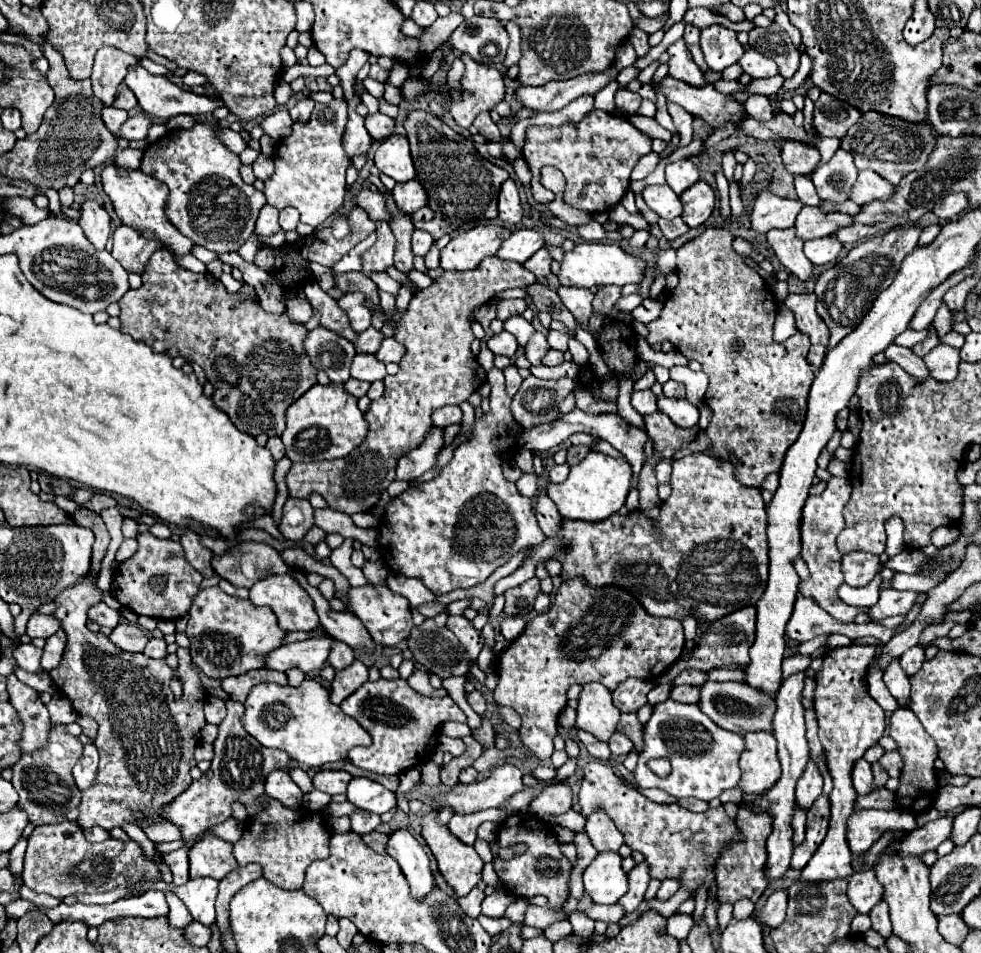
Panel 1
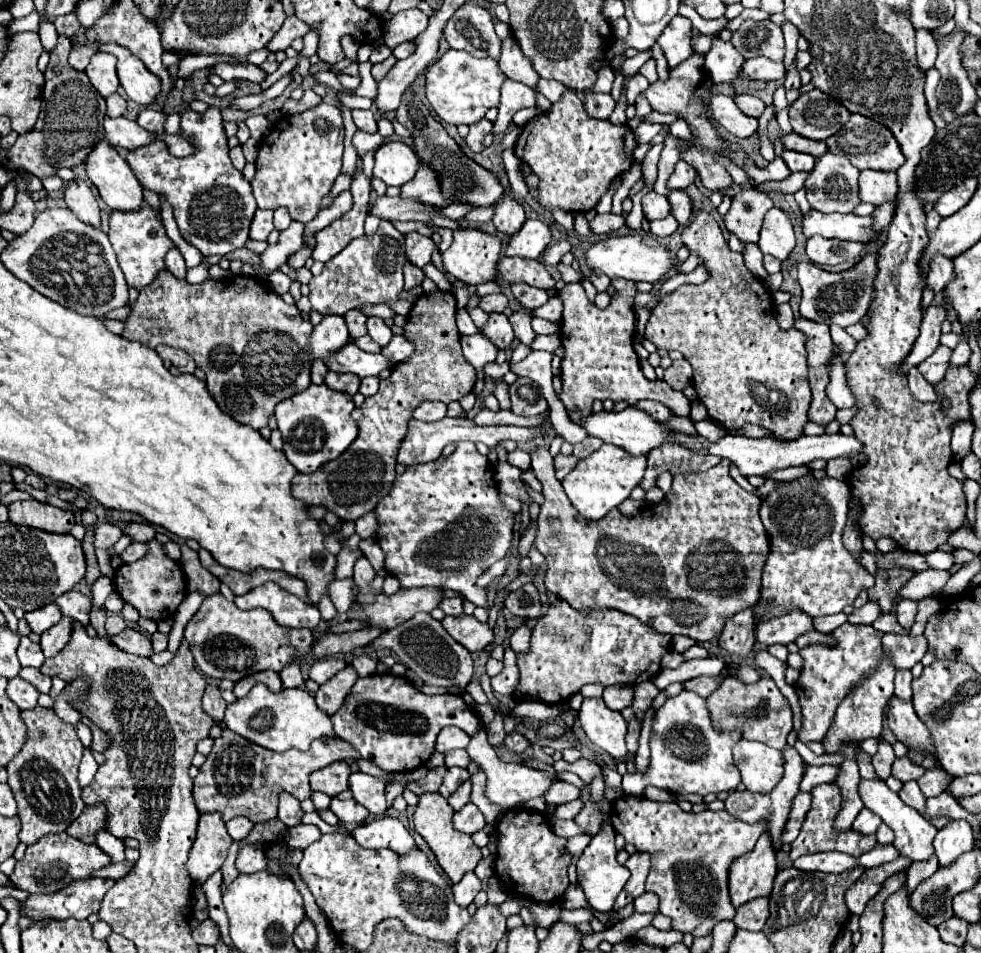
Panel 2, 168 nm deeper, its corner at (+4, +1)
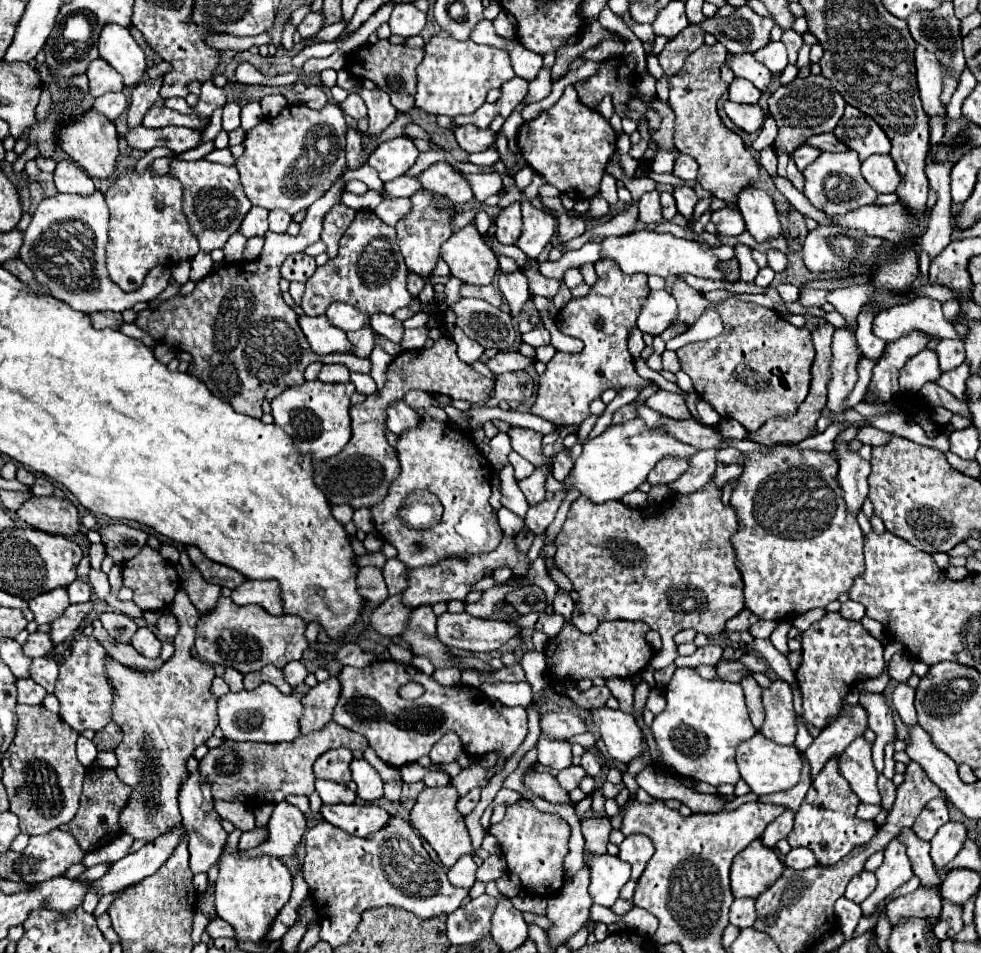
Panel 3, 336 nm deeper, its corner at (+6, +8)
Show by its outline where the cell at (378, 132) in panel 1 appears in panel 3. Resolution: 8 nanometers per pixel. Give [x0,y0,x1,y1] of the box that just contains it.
[341,93,367,119]

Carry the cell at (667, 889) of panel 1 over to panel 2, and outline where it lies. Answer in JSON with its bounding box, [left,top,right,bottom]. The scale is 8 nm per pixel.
[633,894,657,914]

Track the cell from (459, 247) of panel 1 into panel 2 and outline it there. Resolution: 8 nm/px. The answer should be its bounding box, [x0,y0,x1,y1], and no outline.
[443,228,501,286]

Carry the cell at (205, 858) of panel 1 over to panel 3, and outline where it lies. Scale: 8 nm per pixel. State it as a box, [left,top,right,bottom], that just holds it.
[179,773,227,873]

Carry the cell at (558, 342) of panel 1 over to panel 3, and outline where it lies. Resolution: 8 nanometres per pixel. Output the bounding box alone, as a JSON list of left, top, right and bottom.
[521,329,551,347]

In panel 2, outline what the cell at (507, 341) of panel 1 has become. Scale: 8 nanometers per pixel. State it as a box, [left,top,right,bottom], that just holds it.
[461,332,499,396]

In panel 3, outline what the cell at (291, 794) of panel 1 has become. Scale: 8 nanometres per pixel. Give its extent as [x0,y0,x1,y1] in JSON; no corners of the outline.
[243,801,307,859]

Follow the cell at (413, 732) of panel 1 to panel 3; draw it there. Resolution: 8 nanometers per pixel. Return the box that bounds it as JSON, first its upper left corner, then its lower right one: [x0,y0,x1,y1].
[333,661,527,767]

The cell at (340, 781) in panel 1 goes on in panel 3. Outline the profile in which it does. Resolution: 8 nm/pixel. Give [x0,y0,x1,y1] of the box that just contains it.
[313,749,353,783]

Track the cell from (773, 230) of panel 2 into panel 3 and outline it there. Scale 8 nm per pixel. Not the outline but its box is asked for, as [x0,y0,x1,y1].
[737,187,783,243]

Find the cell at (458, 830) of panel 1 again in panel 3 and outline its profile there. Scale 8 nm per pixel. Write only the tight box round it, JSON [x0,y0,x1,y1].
[457,789,481,817]

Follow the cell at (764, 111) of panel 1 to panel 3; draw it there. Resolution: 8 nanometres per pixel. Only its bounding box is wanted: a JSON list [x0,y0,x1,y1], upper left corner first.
[729,79,761,105]

